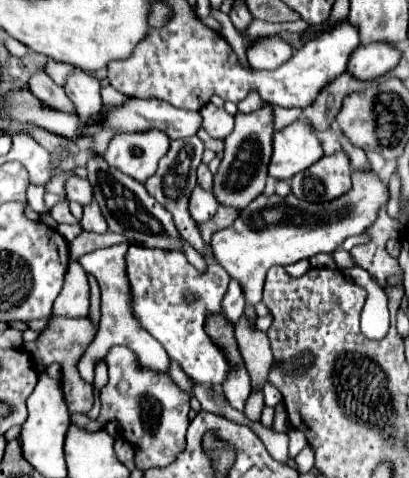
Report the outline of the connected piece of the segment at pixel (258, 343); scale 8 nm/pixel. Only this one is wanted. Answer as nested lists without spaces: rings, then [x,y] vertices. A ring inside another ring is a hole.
[[[244,317],[234,329],[236,329],[236,341],[240,353],[244,357],[246,369],[252,379],[252,389],[258,389],[264,385],[272,363],[272,349],[268,343],[268,335],[252,329]]]

